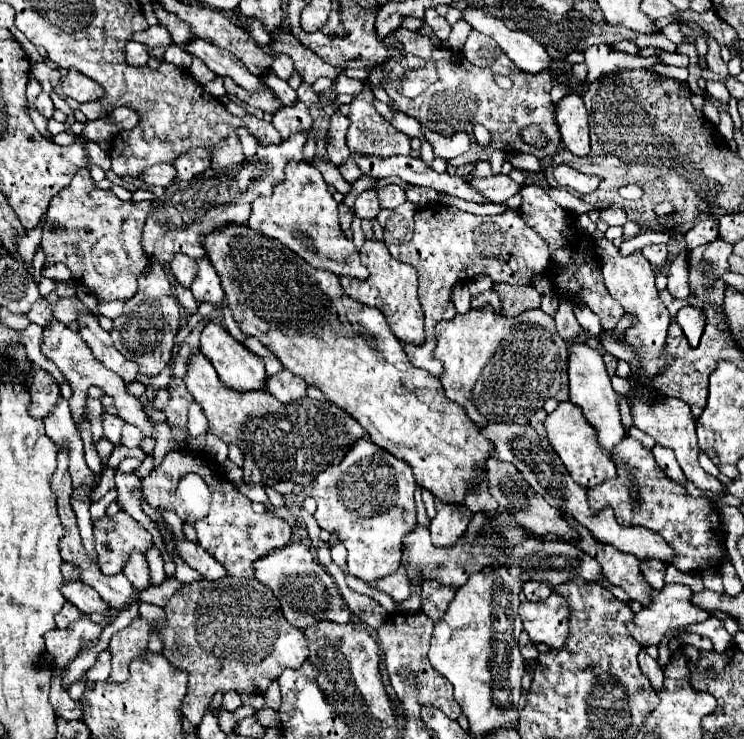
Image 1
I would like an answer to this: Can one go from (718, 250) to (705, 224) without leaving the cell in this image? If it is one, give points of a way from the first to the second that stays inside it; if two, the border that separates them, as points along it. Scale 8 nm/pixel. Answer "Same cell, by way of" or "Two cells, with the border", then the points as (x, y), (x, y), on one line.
Two cells, with the border (687, 250), (695, 249), (701, 247), (702, 245), (710, 244), (712, 241), (715, 241), (719, 238)

